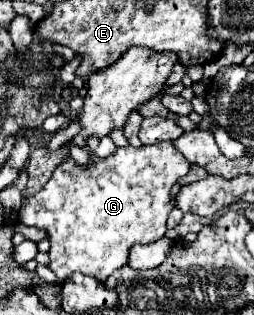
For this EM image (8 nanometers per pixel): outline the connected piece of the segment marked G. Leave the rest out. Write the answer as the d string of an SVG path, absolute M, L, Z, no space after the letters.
M159 142L153 146L141 146L141 148L117 148L115 156L109 158L97 158L91 156L93 164L89 168L79 168L73 158L67 158L51 176L51 180L43 186L43 190L35 196L29 196L23 200L19 210L19 222L27 226L35 226L39 230L49 232L51 240L51 264L49 268L55 272L55 276L65 282L69 274L81 272L85 276L93 276L101 282L109 278L115 270L127 264L129 248L133 244L149 244L165 236L165 222L169 212L173 210L171 202L171 186L183 178L191 164L185 160L183 154L179 154L173 148L173 142Z

